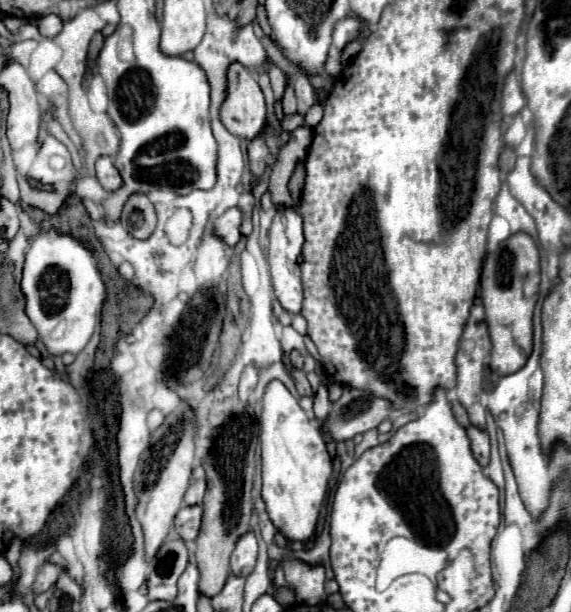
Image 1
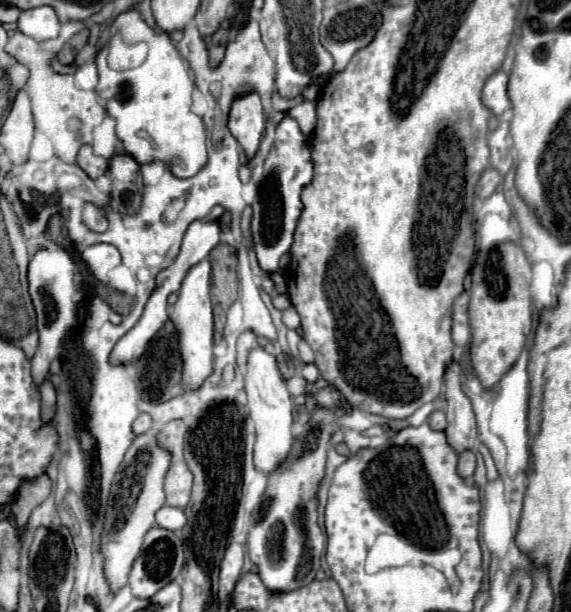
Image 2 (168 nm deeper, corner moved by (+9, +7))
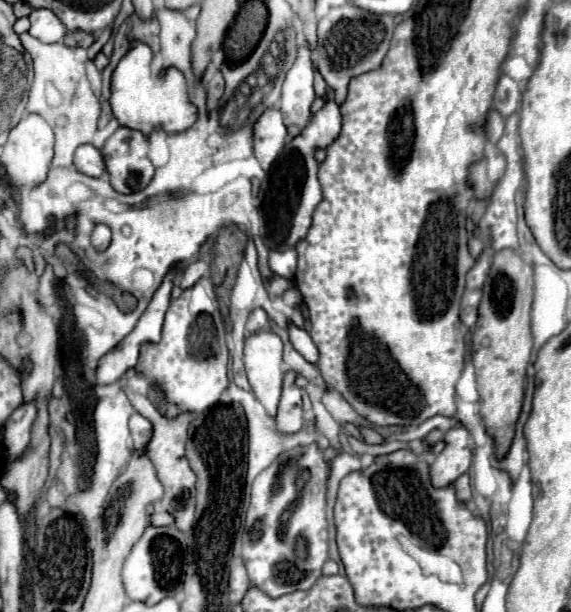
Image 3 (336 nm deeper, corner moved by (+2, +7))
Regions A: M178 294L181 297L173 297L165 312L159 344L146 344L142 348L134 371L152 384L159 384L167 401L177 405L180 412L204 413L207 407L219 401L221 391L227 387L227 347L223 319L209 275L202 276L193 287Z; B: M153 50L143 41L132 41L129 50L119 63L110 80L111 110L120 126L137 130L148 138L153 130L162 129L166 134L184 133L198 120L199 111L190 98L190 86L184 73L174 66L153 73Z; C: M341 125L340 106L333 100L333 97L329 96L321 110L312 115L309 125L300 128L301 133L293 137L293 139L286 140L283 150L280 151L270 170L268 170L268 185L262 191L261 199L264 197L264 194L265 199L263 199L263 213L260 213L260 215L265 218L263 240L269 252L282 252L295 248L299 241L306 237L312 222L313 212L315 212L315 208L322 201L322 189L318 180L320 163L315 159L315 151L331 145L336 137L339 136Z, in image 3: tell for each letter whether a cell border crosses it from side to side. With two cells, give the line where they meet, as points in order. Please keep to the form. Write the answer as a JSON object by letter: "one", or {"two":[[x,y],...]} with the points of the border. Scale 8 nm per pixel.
{"A":"one","B":"one","C":"one"}

